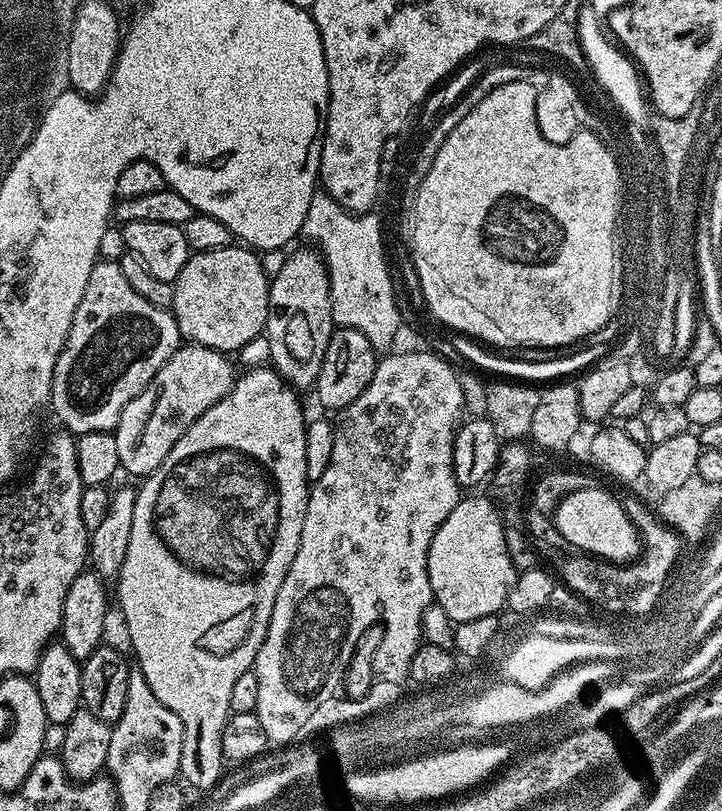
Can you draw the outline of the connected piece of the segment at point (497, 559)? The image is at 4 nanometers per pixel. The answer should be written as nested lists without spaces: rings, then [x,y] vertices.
[[[468,494],[461,498],[450,510],[446,522],[438,526],[434,542],[430,542],[428,551],[428,577],[432,587],[432,599],[446,610],[446,614],[456,624],[470,622],[474,618],[486,618],[499,613],[508,603],[508,595],[518,575],[507,553],[506,524],[500,521],[502,512],[488,496]]]

